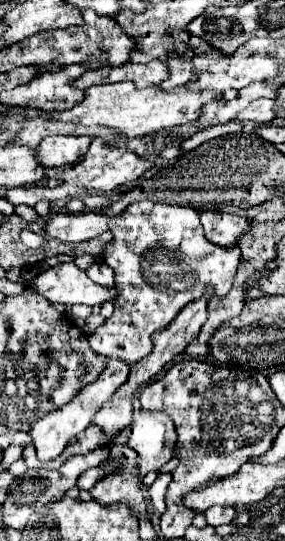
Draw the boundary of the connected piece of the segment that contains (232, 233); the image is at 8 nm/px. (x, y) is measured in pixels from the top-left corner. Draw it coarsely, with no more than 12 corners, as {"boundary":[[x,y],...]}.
{"boundary":[[204,211],[206,239],[234,249],[250,229],[246,217]]}

